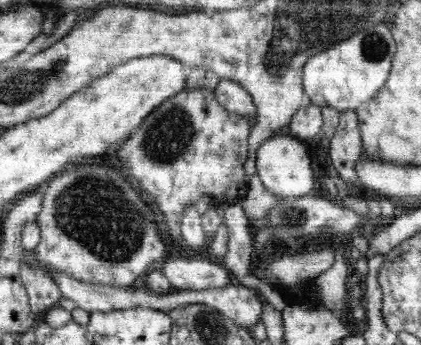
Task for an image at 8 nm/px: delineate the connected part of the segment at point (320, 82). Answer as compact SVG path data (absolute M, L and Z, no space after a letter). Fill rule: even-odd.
M377 23L362 30L348 40L332 45L330 50L320 52L304 66L303 89L307 103L316 106L332 106L340 112L356 110L376 96L384 86L397 42L390 33L390 23Z

